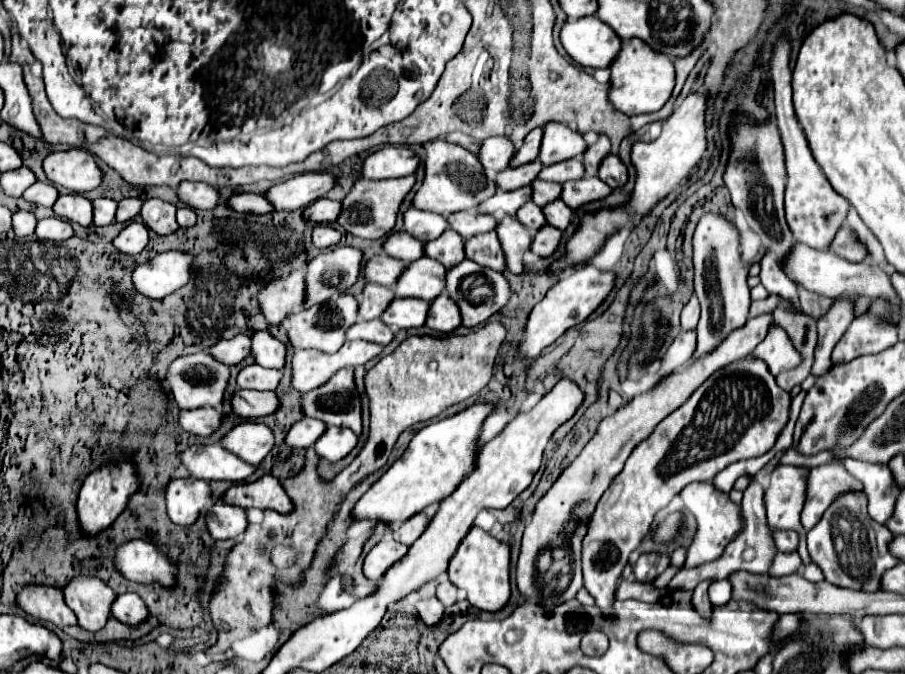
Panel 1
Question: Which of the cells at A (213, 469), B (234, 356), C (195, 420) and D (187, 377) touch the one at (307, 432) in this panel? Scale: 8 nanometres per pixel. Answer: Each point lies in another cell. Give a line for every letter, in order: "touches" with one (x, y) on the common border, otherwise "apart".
A: apart
B: apart
C: apart
D: apart

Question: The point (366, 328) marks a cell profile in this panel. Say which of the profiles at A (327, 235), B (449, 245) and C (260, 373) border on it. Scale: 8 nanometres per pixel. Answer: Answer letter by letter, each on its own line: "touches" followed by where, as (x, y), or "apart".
A: apart
B: apart
C: apart

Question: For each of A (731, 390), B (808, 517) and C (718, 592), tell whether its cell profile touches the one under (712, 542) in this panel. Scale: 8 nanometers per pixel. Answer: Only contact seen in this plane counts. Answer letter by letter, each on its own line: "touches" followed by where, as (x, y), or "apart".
A: touches (693, 482)
B: apart
C: apart

